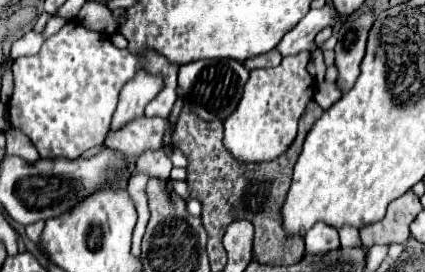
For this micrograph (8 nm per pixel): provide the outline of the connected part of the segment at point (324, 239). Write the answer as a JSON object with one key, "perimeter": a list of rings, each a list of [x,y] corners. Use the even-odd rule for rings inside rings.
{"perimeter":[[[315,223],[307,233],[305,233],[305,247],[307,253],[327,253],[331,249],[341,247],[339,243],[339,235],[337,229],[325,225],[325,223]]]}

